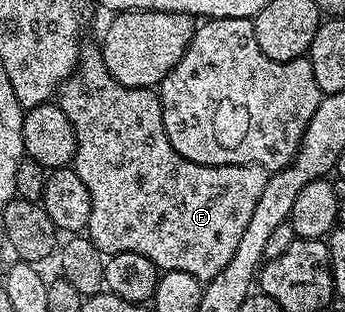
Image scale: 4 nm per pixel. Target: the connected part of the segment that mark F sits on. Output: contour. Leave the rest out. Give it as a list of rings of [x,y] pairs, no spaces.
[[[97,44],[82,49],[73,75],[61,85],[59,105],[67,120],[71,120],[71,128],[75,128],[77,151],[71,168],[79,180],[87,184],[87,192],[91,192],[87,237],[102,254],[135,252],[147,256],[158,271],[187,272],[187,276],[195,276],[202,284],[219,276],[219,272],[231,264],[231,256],[235,256],[235,248],[239,248],[239,239],[251,221],[255,204],[259,204],[270,171],[262,166],[200,166],[179,156],[179,152],[171,148],[171,140],[167,140],[163,128],[160,97],[152,89],[140,90],[119,84],[119,80],[107,72]]]

